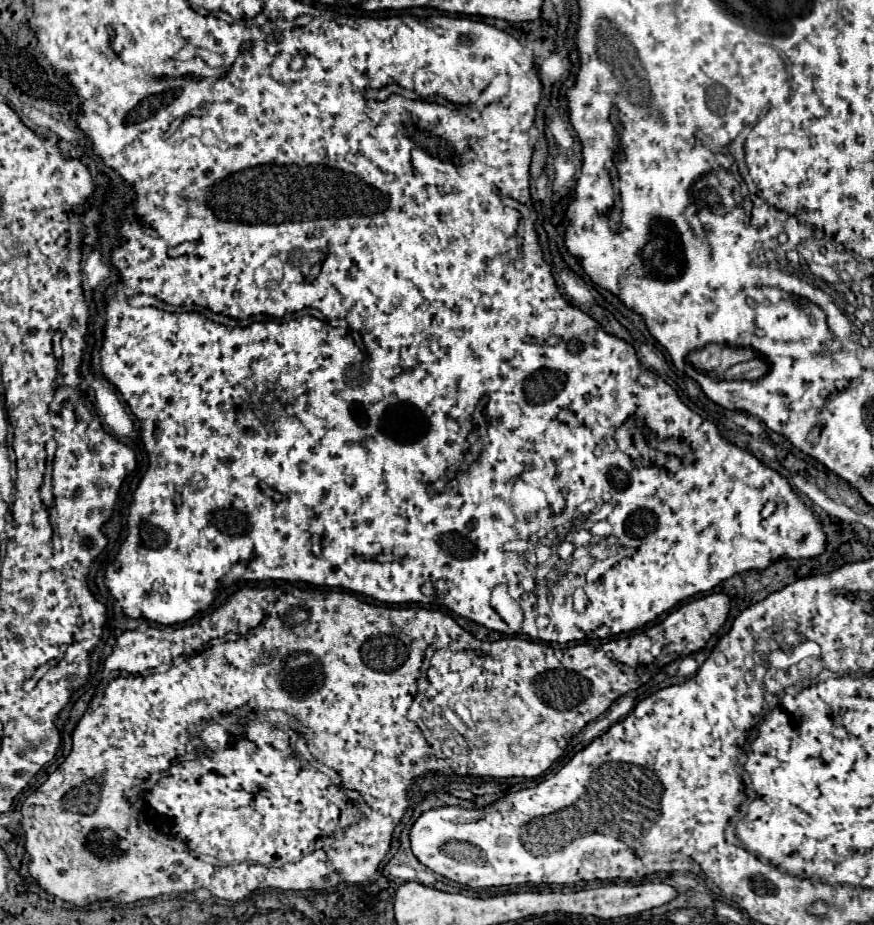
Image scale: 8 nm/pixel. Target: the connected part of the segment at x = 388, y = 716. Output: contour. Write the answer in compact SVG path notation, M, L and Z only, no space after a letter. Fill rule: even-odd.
M243 587L243 589L239 589L235 595L231 595L225 605L221 605L219 609L215 609L213 613L205 615L201 621L195 621L195 623L191 623L191 625L181 625L181 627L147 627L145 631L125 631L123 635L117 637L117 643L115 643L113 653L105 659L103 679L101 679L101 683L97 685L97 691L95 691L95 695L93 695L93 699L91 699L91 703L89 703L89 709L85 711L83 719L77 723L77 727L75 727L75 731L73 731L73 749L71 749L69 757L63 761L61 767L57 767L57 769L49 775L49 779L47 779L37 791L33 791L33 793L25 799L25 803L23 803L23 807L21 807L21 813L23 813L23 829L25 829L25 839L27 839L27 841L25 841L25 849L27 849L27 853L31 855L29 871L31 871L31 875L37 879L37 883L39 883L49 895L55 895L55 897L59 897L59 899L63 899L63 901L69 901L69 903L73 903L73 905L89 905L89 903L95 901L95 897L97 897L97 899L111 899L111 901L115 901L115 903L135 903L137 899L149 899L149 897L159 897L159 895L167 895L167 893L181 893L181 891L195 891L195 889L199 889L199 887L211 889L213 895L217 895L217 897L221 897L221 899L241 901L241 899L245 899L249 893L253 893L255 889L265 889L265 887L271 887L271 889L301 889L301 891L305 891L305 889L325 889L325 887L329 887L329 885L337 885L339 881L363 883L365 879L369 879L369 877L377 871L381 859L383 859L385 853L389 851L391 833L393 833L393 829L397 827L399 819L403 817L403 813L405 813L405 809L407 809L407 789L409 789L409 785L413 783L413 779L417 779L419 775L425 775L425 773L429 772L461 776L469 773L469 775L479 775L479 777L539 777L539 775L541 775L545 769L549 769L549 765L565 751L565 747L567 747L567 743L569 743L569 739L571 739L573 735L577 735L589 721L597 719L619 695L625 695L625 693L629 693L629 691L641 687L641 685L645 683L645 677L647 677L647 681L649 681L649 677L653 677L653 675L659 671L659 667L657 667L657 657L659 657L659 653L661 653L661 667L663 667L663 665L667 665L667 663L671 663L671 661L675 661L675 659L681 659L681 657L685 657L685 655L691 655L691 653L699 651L699 649L709 641L709 637L711 637L713 633L717 633L717 631L723 627L723 623L727 621L729 603L731 603L731 601L729 601L729 597L727 597L725 593L711 593L711 595L705 595L705 597L701 597L701 599L693 599L693 601L689 601L689 603L677 607L673 613L667 615L665 621L661 621L661 623L657 623L657 625L653 625L653 627L647 627L643 633L637 633L637 635L631 635L631 637L625 637L625 639L613 639L613 641L609 641L609 643L605 643L605 645L599 645L599 647L591 647L591 645L579 643L579 645L573 645L573 647L567 647L567 649L555 649L555 647L551 647L551 645L545 645L545 643L539 643L539 641L527 641L527 639L519 639L519 637L507 637L507 639L499 639L499 641L493 641L493 643L489 643L489 641L479 641L479 639L475 639L471 633L467 633L465 629L461 629L461 627L459 627L447 613L443 613L443 611L433 611L433 609L423 609L423 607L375 607L375 605L369 605L369 603L357 599L355 595L351 595L351 593L347 593L347 591L311 591L309 595L305 595L303 591L299 591L299 589L295 589L295 587L293 587L293 589L279 589L279 587L251 589L251 587ZM243 637L247 637L249 643L243 643ZM179 653L193 653L193 657L177 657L177 661L173 661L173 655L179 655ZM427 689L429 689L429 693L435 693L435 695L431 695L431 697L441 697L441 703L445 703L445 711L435 709L433 713L429 713L429 711L425 709ZM241 707L247 709L247 713L241 715L241 721L249 721L251 715L261 717L261 715L269 713L271 709L285 711L285 713L291 717L291 721L293 721L293 729L297 729L297 733L303 733L303 737L307 739L307 747L309 747L311 757L313 757L317 763L321 763L321 765L333 769L333 771L339 775L339 781L341 781L339 785L341 785L341 787L333 785L321 771L315 769L315 765L313 765L311 761L301 759L301 757L295 755L295 751L293 751L293 741L297 739L297 733L295 733L293 729L271 729L269 725L265 725L265 723L259 721L259 719L251 721L247 727L241 727L241 735L233 735L233 733L225 731L221 725L209 723L209 725L207 725L207 745L199 749L199 755L197 755L195 759L191 759L189 763L187 763L187 761L185 761L185 763L173 763L173 757L181 757L181 753L187 753L187 747L189 747L189 745L193 745L193 749L197 749L197 747L195 747L195 739L197 739L197 729L199 729L201 725L205 725L205 723L211 721L211 719L223 717L223 715L227 715L227 713L231 713L231 711L237 711L237 709L241 709ZM163 771L167 771L169 777L163 777L163 775L161 775L161 779L155 783L156 786L153 787L148 799L145 799L145 797L139 799L139 793L137 793L137 797L135 797L135 799L137 799L137 811L139 811L139 817L141 817L141 821L143 821L140 822L141 825L139 825L139 823L129 815L131 803L129 803L129 799L125 797L125 791L131 789L131 787L135 787L135 785L139 785L139 783L145 781L145 779L149 779L151 773L163 773ZM169 837L181 843L183 841L186 846L185 850L189 851L189 853L175 851L169 844Z

